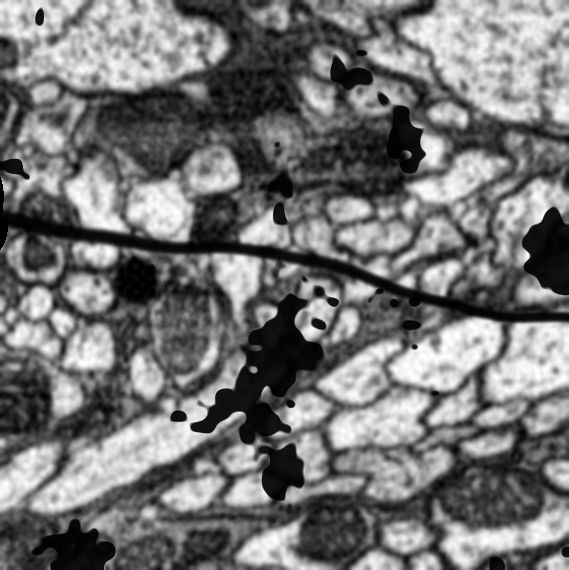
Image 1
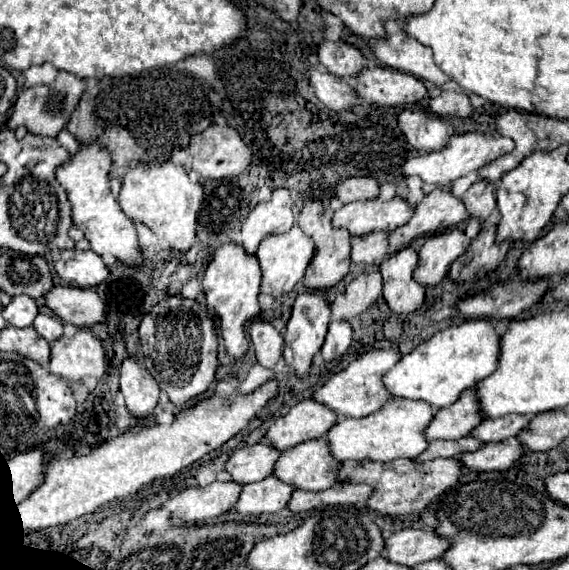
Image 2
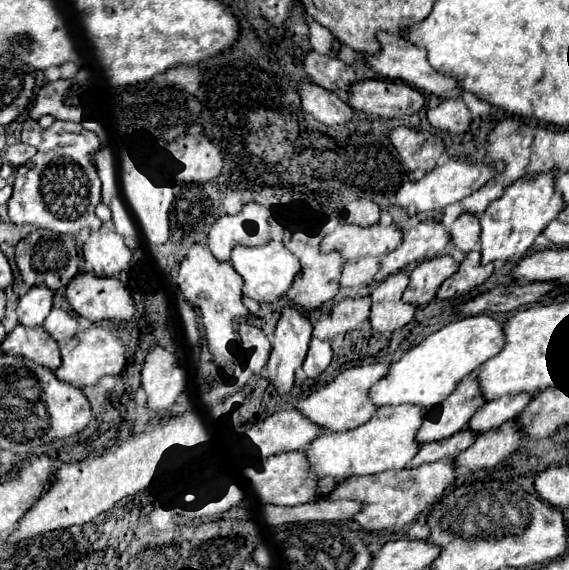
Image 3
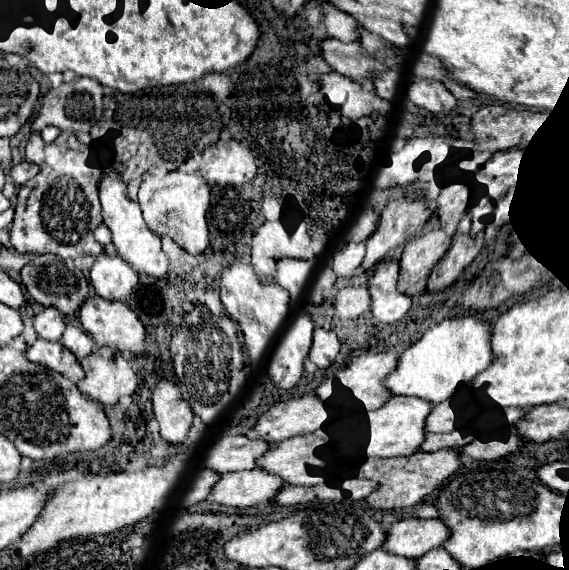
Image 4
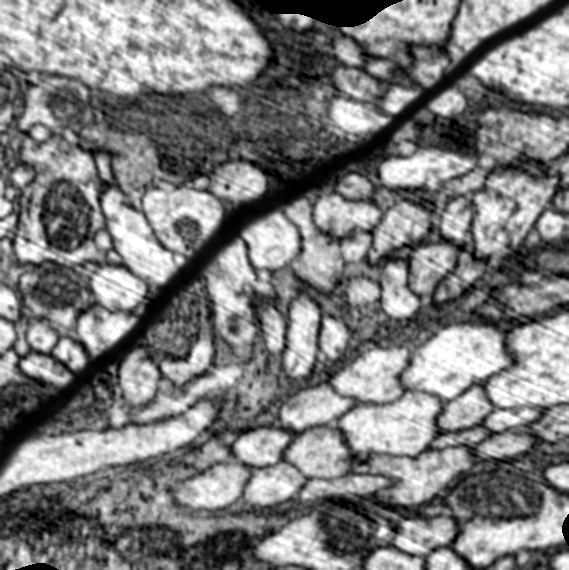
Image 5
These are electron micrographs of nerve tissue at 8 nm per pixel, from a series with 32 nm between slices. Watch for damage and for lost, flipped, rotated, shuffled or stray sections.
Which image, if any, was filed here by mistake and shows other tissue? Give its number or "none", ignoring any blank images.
none

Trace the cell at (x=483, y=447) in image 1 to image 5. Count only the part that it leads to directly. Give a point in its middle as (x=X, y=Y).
(x=502, y=446)

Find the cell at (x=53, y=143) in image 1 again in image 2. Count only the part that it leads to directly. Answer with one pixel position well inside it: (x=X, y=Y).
(x=46, y=109)

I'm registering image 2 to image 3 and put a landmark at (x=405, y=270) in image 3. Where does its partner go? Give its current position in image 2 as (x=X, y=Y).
(x=414, y=247)

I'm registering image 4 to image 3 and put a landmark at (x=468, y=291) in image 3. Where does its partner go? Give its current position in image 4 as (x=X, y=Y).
(x=456, y=278)

